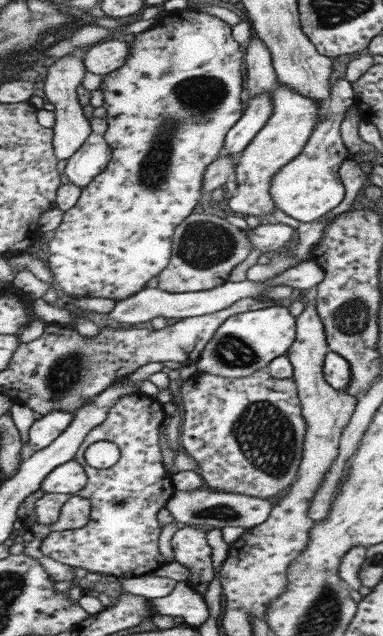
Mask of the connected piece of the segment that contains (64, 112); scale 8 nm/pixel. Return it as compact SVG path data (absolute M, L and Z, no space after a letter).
M78 49L63 58L54 60L54 64L49 66L48 76L45 80L45 96L55 106L55 114L57 114L57 123L54 126L54 146L55 154L58 155L59 160L68 161L87 142L87 138L93 132L92 122L85 118L83 105L79 103L78 87L83 84L83 76L87 70L84 54L85 50Z

